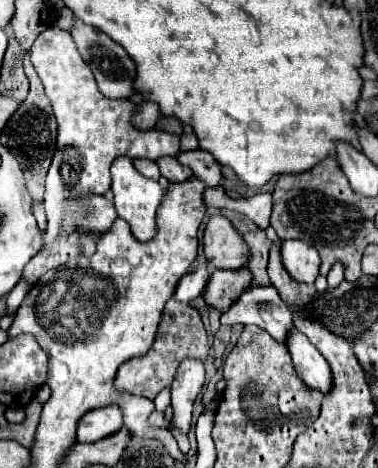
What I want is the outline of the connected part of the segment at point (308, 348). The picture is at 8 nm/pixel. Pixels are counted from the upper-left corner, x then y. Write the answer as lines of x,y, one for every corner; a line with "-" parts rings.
291,329
291,335
287,337
285,345
287,345
289,353
291,353
297,375
309,387
315,387
323,395
327,395
331,391
331,369
329,369
325,357
297,329

